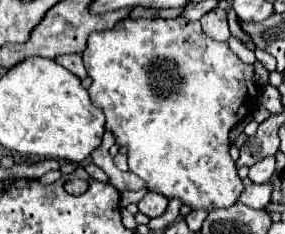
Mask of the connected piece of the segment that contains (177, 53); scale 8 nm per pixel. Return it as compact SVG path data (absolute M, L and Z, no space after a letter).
M183 16L123 19L113 29L89 37L83 61L93 81L89 87L91 103L107 115L105 129L115 135L115 143L127 145L129 171L139 175L149 191L163 193L169 199L179 197L191 209L205 211L231 207L239 201L245 185L229 155L229 131L239 121L251 117L259 103L259 87L255 67L243 63L229 49L227 41L211 41L199 21L187 21Z

